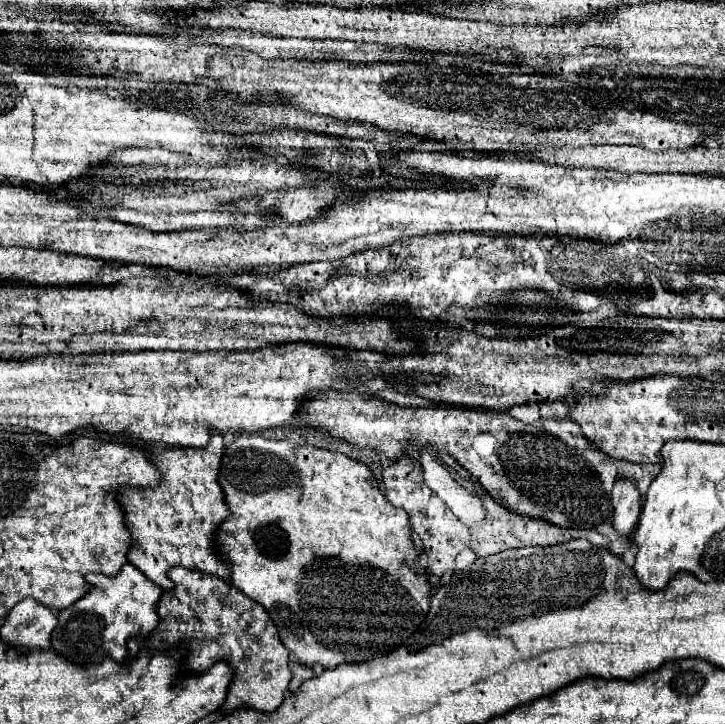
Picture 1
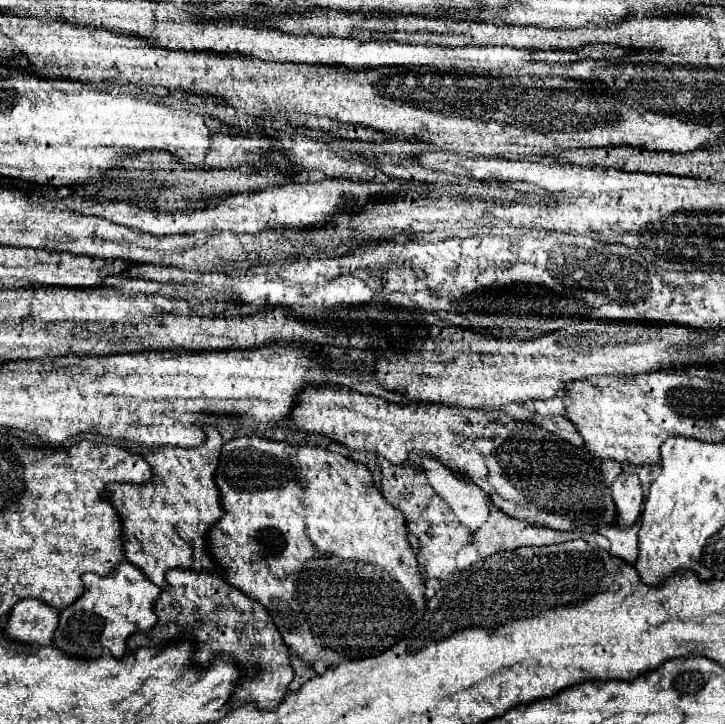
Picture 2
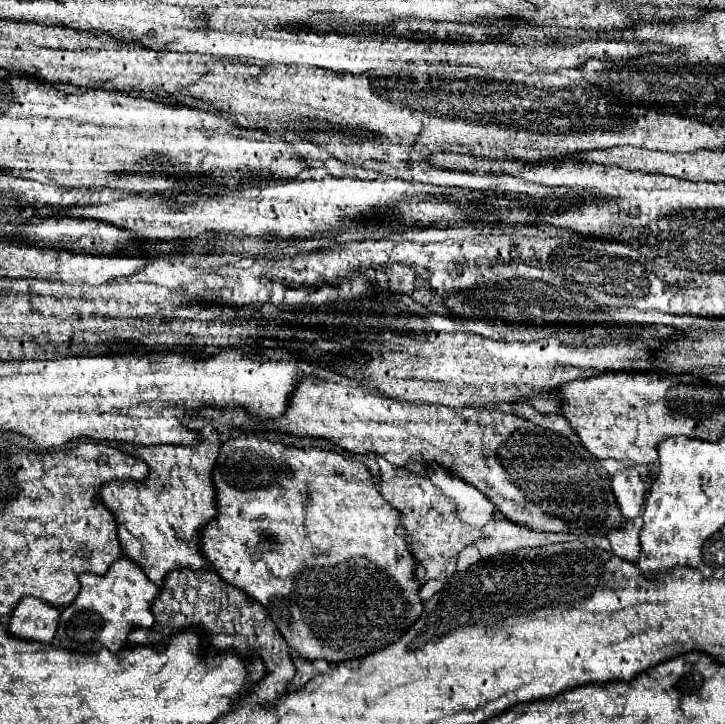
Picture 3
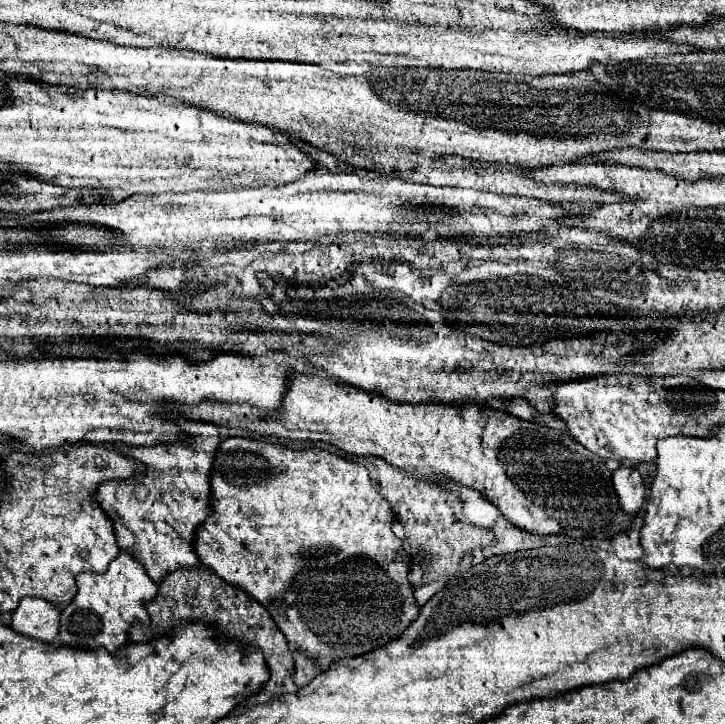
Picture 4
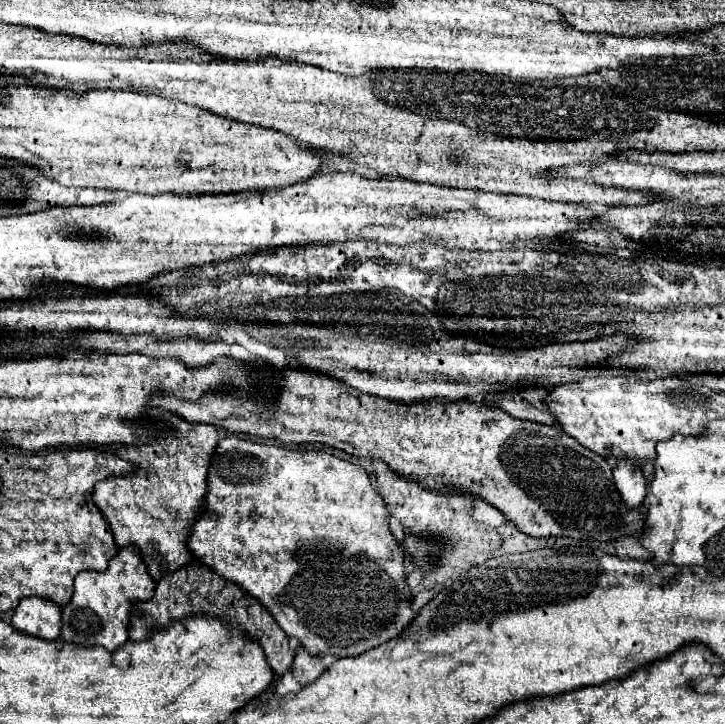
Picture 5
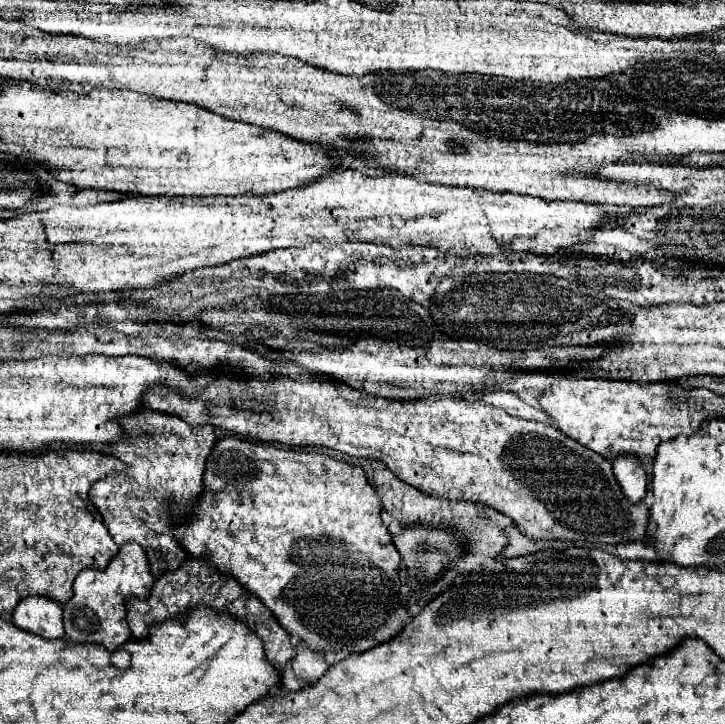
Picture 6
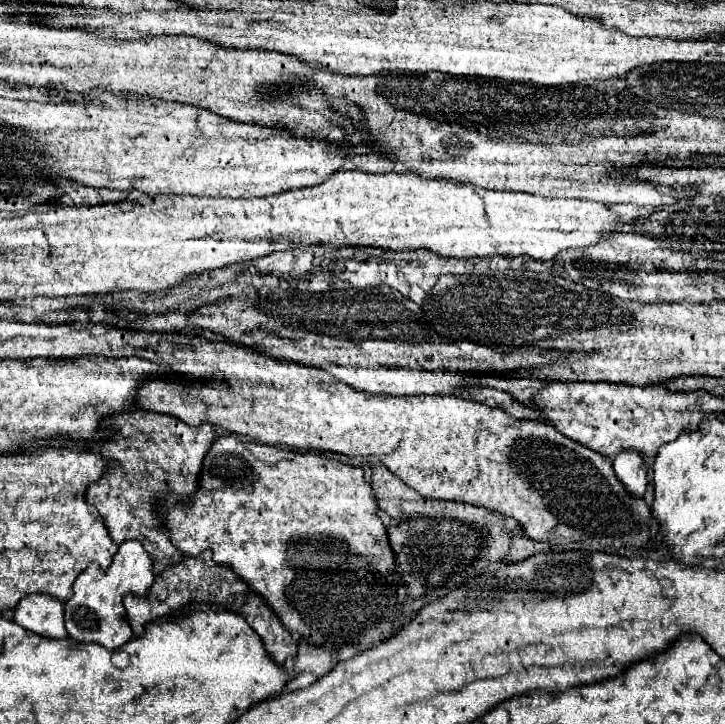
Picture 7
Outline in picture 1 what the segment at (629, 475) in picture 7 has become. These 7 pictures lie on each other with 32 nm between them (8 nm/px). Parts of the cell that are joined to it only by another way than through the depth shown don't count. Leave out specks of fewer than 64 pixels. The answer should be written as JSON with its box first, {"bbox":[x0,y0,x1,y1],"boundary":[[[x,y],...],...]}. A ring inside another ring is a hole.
{"bbox":[612,480,640,536],"boundary":[[[616,480],[612,494],[612,526],[620,536],[630,536],[640,516],[640,492],[630,480]]]}

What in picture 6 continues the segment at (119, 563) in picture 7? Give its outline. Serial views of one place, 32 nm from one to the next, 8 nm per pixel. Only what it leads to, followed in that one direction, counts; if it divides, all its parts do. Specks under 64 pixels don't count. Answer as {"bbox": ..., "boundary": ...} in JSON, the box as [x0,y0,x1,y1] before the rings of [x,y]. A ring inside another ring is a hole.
{"bbox":[64,544,154,652],"boundary":[[[124,544],[120,552],[110,560],[106,570],[82,570],[76,580],[74,580],[74,596],[70,602],[64,606],[64,640],[76,642],[76,644],[100,644],[108,652],[114,652],[120,648],[124,642],[130,640],[130,628],[128,628],[128,608],[126,600],[136,596],[136,598],[148,598],[154,586],[154,578],[148,572],[148,560],[144,560],[144,550],[138,544]]]}

